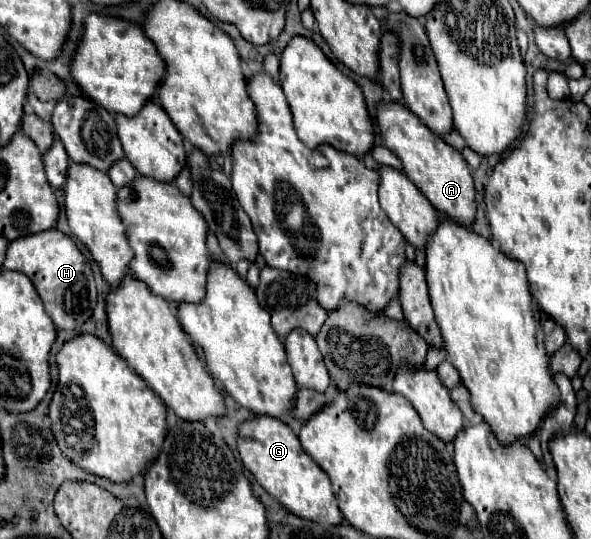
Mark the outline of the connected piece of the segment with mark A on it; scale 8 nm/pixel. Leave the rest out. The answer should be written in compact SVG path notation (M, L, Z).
M398 101L378 103L376 123L380 127L384 145L402 161L404 173L430 199L430 203L456 223L472 225L476 215L474 183L462 153L456 151L452 145L448 145L434 131L430 131L418 117L414 117L414 113L410 113L408 105L404 103Z

